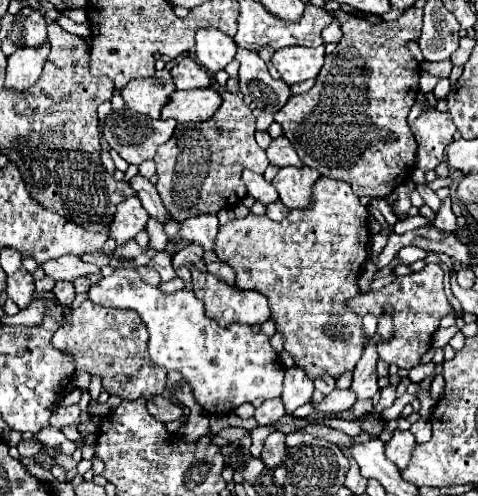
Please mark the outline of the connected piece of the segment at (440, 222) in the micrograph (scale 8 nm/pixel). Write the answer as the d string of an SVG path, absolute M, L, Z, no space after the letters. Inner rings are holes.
M445 198L439 212L437 212L437 218L435 218L435 228L439 230L447 230L447 232L455 232L457 230L457 224L455 224L455 214L451 210L451 198Z

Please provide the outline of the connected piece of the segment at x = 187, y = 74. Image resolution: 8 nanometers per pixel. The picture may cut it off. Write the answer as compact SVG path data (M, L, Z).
M183 58L177 66L171 68L177 90L195 90L211 86L211 74L205 72L193 58Z

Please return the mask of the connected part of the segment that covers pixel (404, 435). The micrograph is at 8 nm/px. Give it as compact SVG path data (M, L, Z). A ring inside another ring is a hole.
M395 430L391 440L385 444L385 456L403 472L403 468L407 468L409 460L411 460L411 452L415 448L415 436L407 430Z

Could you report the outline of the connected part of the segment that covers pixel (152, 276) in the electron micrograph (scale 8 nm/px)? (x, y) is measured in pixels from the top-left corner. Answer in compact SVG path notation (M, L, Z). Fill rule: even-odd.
M139 266L137 272L139 272L139 276L143 278L143 282L147 282L147 284L151 284L151 286L159 286L159 282L161 282L159 272L155 272L151 266Z

